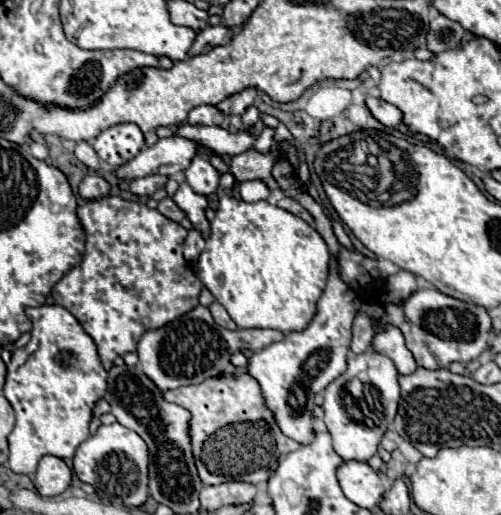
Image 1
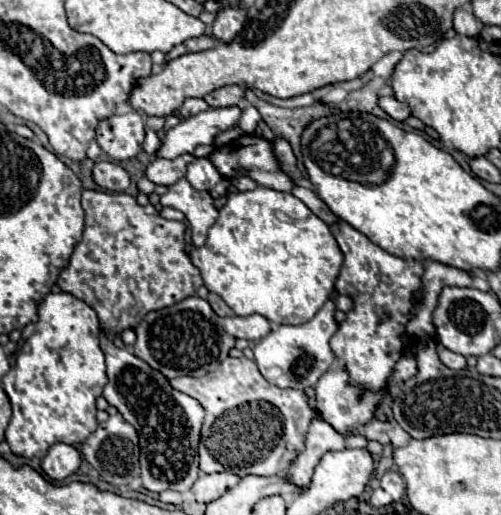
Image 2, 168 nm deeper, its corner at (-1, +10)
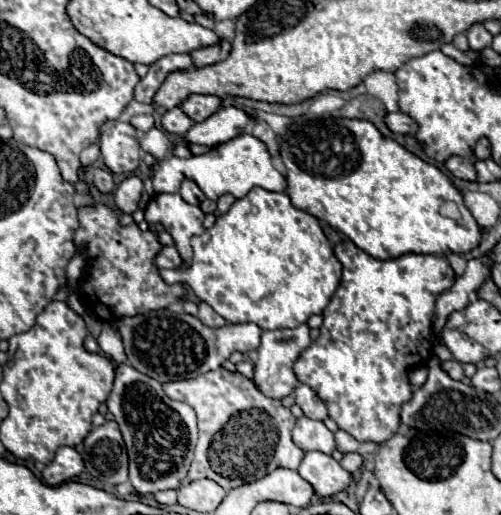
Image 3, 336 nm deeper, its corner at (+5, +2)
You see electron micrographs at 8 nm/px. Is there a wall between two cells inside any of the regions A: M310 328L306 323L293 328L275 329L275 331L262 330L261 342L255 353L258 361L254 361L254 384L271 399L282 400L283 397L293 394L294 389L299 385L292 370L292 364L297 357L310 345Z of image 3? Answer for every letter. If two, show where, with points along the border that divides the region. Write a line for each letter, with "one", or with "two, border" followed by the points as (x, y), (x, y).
A: one

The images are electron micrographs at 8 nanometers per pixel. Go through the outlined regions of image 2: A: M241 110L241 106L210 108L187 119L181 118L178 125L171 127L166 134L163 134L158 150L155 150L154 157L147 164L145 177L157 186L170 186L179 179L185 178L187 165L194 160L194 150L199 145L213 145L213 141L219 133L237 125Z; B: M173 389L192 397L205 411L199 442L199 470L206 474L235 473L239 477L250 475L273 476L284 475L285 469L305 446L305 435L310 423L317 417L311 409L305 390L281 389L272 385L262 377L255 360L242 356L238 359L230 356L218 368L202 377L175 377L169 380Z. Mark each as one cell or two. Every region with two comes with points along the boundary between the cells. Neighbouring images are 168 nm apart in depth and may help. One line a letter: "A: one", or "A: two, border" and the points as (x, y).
A: two, border (192, 154), (185, 153), (175, 158), (154, 157)
B: one

